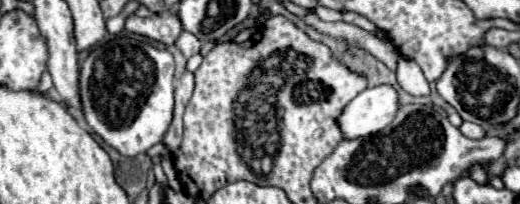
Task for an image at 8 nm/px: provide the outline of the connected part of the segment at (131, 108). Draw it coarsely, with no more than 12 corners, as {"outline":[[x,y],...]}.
{"outline":[[113,37],[81,65],[85,121],[125,157],[161,143],[173,55]]}

